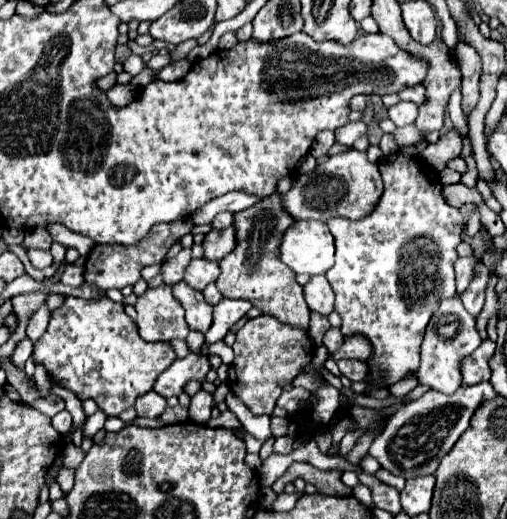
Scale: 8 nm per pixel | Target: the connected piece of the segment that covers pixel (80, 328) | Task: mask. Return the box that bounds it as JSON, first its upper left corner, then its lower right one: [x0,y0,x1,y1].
[34,296,176,416]

